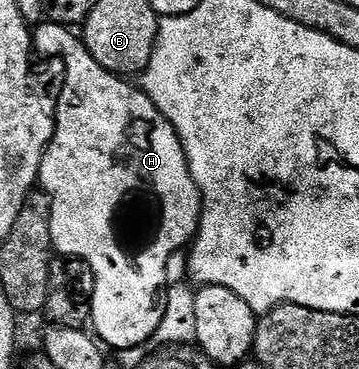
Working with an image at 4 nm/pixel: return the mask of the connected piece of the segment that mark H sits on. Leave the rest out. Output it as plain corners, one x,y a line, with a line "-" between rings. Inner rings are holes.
44,20
34,27
33,30
33,46
36,51
39,50
43,54
48,54
51,58
60,58
63,61
63,91
59,94
59,107
54,107
53,117
55,119
55,135
53,140
47,143
47,150
43,153
43,163
39,169
38,185
41,187
42,193
46,194
51,201
51,244
52,247
60,255
69,258
79,258
82,262
87,262
89,268
95,277
95,291
93,292
93,300
91,301
91,321
90,325
95,326
94,333
97,338
106,344
112,351
123,349
131,349
137,345
143,345
151,340
154,333
157,332
158,325
161,324
164,307
164,295
169,283
167,280
167,265
172,254
180,253
184,248
192,245
195,233
199,230
199,217
203,211
203,198
199,195
197,184
193,180
193,172
189,172
189,164
185,156
185,148
183,147
183,139
177,136
177,132
173,128
173,124
169,124
169,120
165,120
165,116
161,116
161,112
157,108
157,104
153,104
153,100
149,100
149,96
138,85
130,86
126,77
118,74
111,74
101,66
90,55
84,41
78,33
72,32
68,27
62,26
60,22
-
134,190
148,190
153,192
154,196
162,199
161,230
156,232
157,240
155,246
147,250
144,257
138,260
129,260
124,258
124,253
115,250
114,245
110,243
110,234
113,232
112,213
115,210
119,199
123,199
125,194

